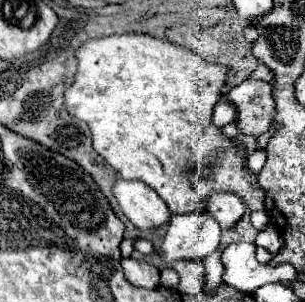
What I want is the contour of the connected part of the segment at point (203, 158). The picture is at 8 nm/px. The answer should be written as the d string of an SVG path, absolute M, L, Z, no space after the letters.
M123 33L85 41L77 53L77 73L65 89L65 109L69 115L85 121L93 135L93 149L123 177L149 185L167 203L171 213L205 211L209 191L233 191L249 209L263 209L263 189L257 187L249 173L243 149L221 135L211 123L211 113L225 85L227 69L209 65L193 51L169 41L143 35Z

